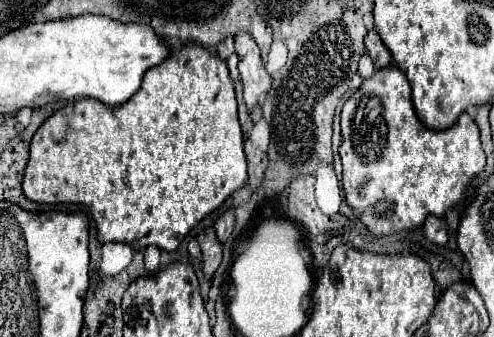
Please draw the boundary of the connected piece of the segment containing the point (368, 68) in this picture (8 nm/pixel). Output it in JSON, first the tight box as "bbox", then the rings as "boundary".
{"bbox":[358,54,376,80],"boundary":[[[364,54],[364,56],[360,58],[358,72],[360,72],[360,76],[362,76],[364,80],[366,80],[366,78],[370,78],[370,76],[376,72],[376,68],[374,68],[374,64],[372,64],[372,60],[370,60],[370,56],[368,56],[368,54]]]}

